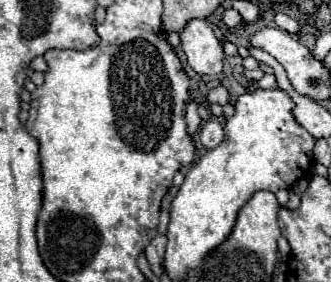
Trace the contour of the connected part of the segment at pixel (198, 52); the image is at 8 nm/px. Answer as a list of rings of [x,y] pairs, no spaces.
[[[193,19],[181,31],[181,47],[199,75],[217,75],[223,69],[223,47],[207,19]]]

